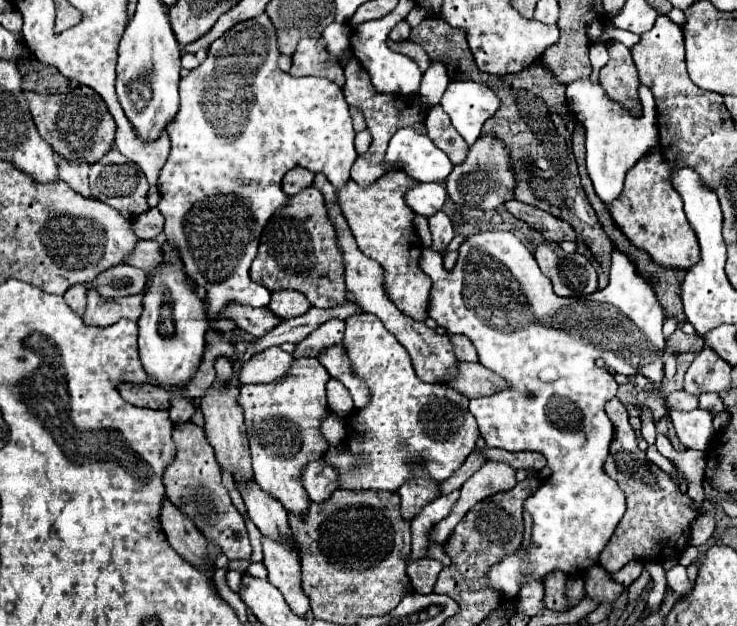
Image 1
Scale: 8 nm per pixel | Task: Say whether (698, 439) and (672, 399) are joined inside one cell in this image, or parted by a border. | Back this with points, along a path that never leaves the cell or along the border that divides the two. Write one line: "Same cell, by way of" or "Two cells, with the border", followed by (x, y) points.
Two cells, with the border (669, 409), (689, 412), (695, 410), (698, 406)

